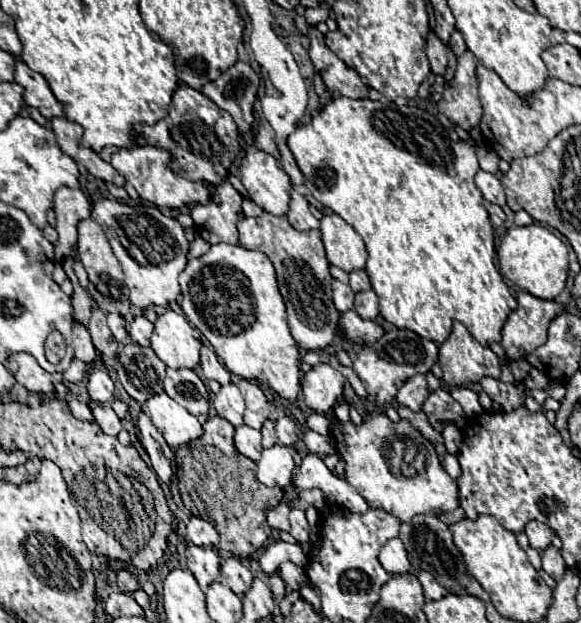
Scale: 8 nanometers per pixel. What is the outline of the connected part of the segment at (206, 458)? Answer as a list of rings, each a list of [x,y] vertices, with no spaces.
[[[211,418],[203,424],[205,432],[199,440],[187,444],[187,446],[181,446],[175,456],[181,458],[181,462],[177,462],[177,478],[179,478],[179,490],[181,490],[181,496],[183,496],[183,504],[185,508],[191,512],[191,514],[199,514],[203,518],[211,518],[211,522],[215,522],[215,528],[221,536],[221,548],[239,556],[239,558],[249,558],[253,556],[255,552],[263,550],[269,536],[271,536],[271,528],[265,520],[265,514],[269,510],[269,502],[279,502],[281,500],[281,492],[277,488],[267,488],[263,486],[257,478],[255,478],[255,472],[249,468],[249,460],[239,454],[235,450],[235,444],[233,444],[233,426],[223,420],[223,418]]]

